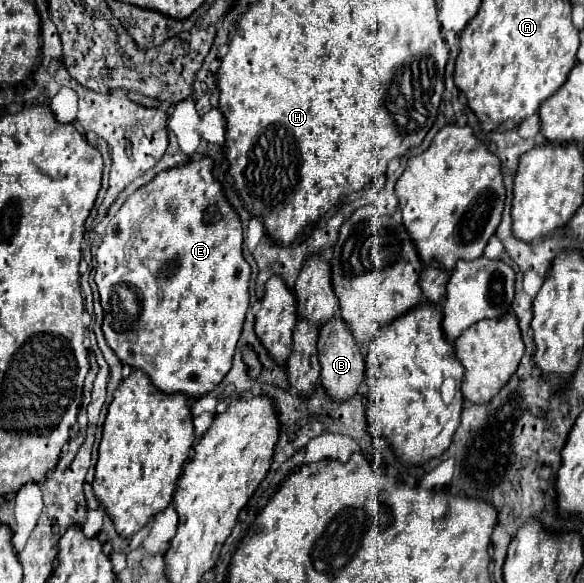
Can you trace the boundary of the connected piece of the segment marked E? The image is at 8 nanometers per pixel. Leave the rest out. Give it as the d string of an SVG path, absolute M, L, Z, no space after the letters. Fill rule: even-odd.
M201 157L201 159L193 159L187 165L181 165L177 169L169 169L165 173L159 173L151 183L147 183L145 187L137 189L127 201L125 205L117 211L117 215L111 219L111 223L107 225L107 233L103 237L103 243L97 249L97 269L95 269L95 283L99 289L99 297L101 297L101 307L103 307L103 335L107 339L107 345L115 351L115 355L119 357L121 363L129 365L131 369L141 369L151 383L165 395L171 393L185 393L191 399L197 399L209 391L213 391L223 377L229 373L231 369L231 361L235 355L235 347L243 329L243 321L245 321L245 313L249 307L249 275L251 275L251 267L247 265L247 261L243 259L243 251L241 251L241 243L243 243L243 235L241 235L241 221L237 217L237 213L233 211L233 207L227 203L219 181L213 177L211 173L213 169L213 161L209 157ZM125 287L129 291L135 293L135 301L137 301L137 313L127 313L123 299L119 297L119 289Z

